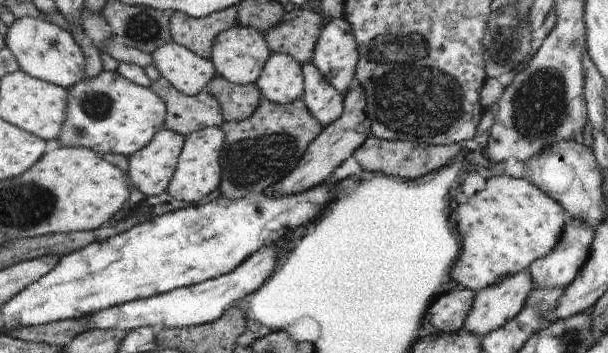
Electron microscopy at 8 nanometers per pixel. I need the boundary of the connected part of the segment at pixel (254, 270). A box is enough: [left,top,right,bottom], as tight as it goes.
[81,241,279,332]

